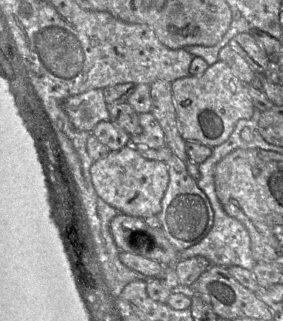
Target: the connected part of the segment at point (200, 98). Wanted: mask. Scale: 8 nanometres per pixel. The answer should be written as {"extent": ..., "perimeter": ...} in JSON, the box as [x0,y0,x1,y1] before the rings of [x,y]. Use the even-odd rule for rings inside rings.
{"extent":[172,61,254,147],"perimeter":[[[223,61],[210,65],[201,75],[190,75],[172,83],[172,98],[179,129],[185,141],[197,141],[215,147],[224,143],[240,119],[250,119],[254,105],[245,82],[241,81]]]}

